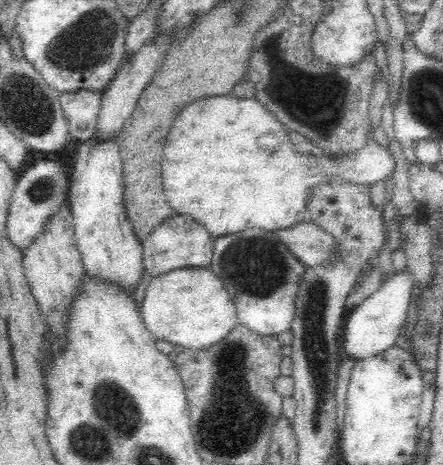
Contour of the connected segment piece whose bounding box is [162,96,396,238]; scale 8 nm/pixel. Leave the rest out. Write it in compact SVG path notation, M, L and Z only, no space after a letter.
M210 96L210 98L198 98L196 102L184 106L184 110L180 112L180 116L176 118L176 122L172 122L172 130L168 132L168 138L164 142L164 160L162 160L162 178L164 178L164 196L170 202L172 210L175 213L192 216L194 220L198 220L212 237L224 236L224 234L236 234L240 231L250 228L264 229L274 232L276 228L283 229L296 223L307 220L307 196L311 192L311 188L329 181L330 179L344 179L356 184L373 185L379 180L385 180L388 174L393 174L396 161L392 156L392 151L388 147L381 146L374 140L373 129L370 128L367 134L367 145L363 149L344 155L339 159L332 159L328 156L314 157L313 155L305 155L300 153L293 147L292 142L288 140L286 128L269 110L266 110L262 103L255 98L232 98L232 96Z

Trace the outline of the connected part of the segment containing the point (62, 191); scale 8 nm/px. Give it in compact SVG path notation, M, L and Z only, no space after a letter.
M38 159L28 170L24 170L20 173L10 199L6 221L7 233L9 234L12 244L14 244L18 250L26 250L43 229L43 226L47 224L47 220L58 210L58 207L67 202L69 178L70 169L60 162L49 159Z

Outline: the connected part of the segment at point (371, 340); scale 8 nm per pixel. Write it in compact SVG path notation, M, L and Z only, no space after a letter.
M407 269L394 273L386 282L380 284L377 291L365 299L362 304L356 306L353 312L348 313L346 328L344 328L344 341L340 343L340 354L351 356L356 362L396 346L401 327L406 322L414 284L417 282L409 277Z

